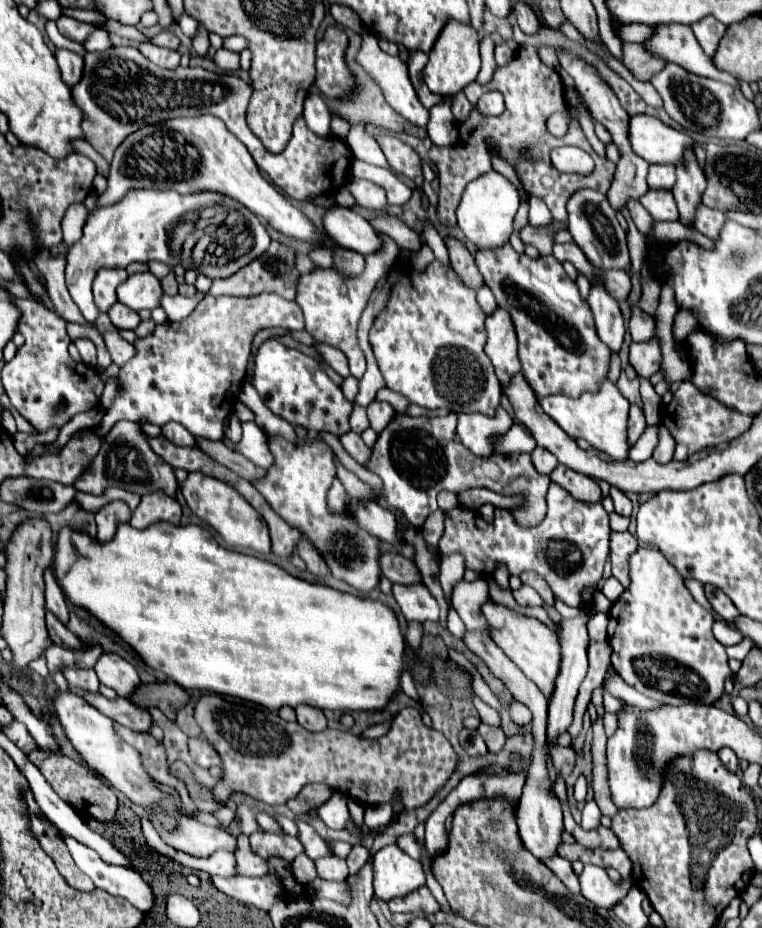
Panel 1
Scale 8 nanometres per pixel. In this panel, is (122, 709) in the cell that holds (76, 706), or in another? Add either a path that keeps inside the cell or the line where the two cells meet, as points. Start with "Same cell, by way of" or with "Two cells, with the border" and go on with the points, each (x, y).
Two cells, with the border (70, 691), (86, 698), (87, 702), (90, 702), (96, 709), (99, 709), (100, 713), (112, 718), (114, 722)

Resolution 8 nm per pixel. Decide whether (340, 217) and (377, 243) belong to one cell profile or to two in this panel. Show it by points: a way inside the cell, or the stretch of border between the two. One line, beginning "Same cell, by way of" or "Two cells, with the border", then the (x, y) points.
Same cell, by way of (357, 243)

